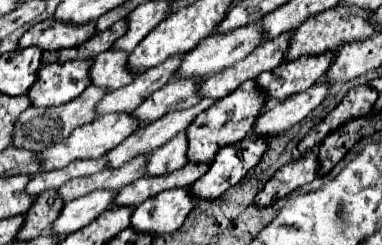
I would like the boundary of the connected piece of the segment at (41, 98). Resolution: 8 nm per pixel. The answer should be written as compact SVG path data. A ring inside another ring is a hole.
M93 58L89 60L71 60L71 62L53 62L49 66L43 66L39 72L39 80L31 86L27 96L31 98L33 106L57 106L71 102L77 98L91 82L89 82L89 66L93 64Z

